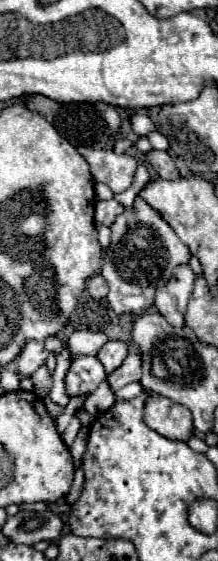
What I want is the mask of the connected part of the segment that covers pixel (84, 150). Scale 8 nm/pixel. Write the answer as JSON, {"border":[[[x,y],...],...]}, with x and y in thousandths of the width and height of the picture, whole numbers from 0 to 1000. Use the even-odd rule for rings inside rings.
{"border":[[[362,262],[362,269],[399,283],[436,323],[500,330],[518,344],[564,344],[573,337],[601,333],[628,301],[628,291],[601,276],[573,273],[537,276],[528,269],[417,266],[417,262]]]}

